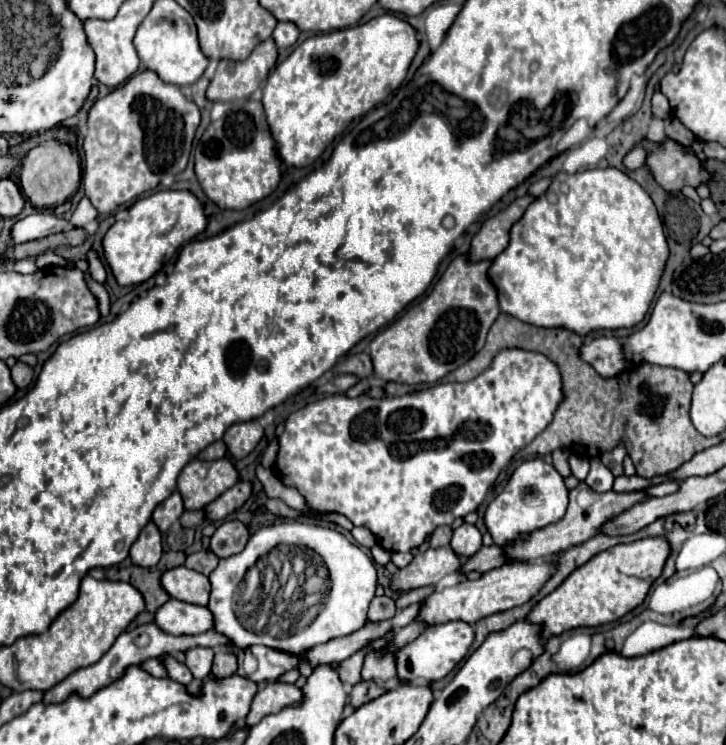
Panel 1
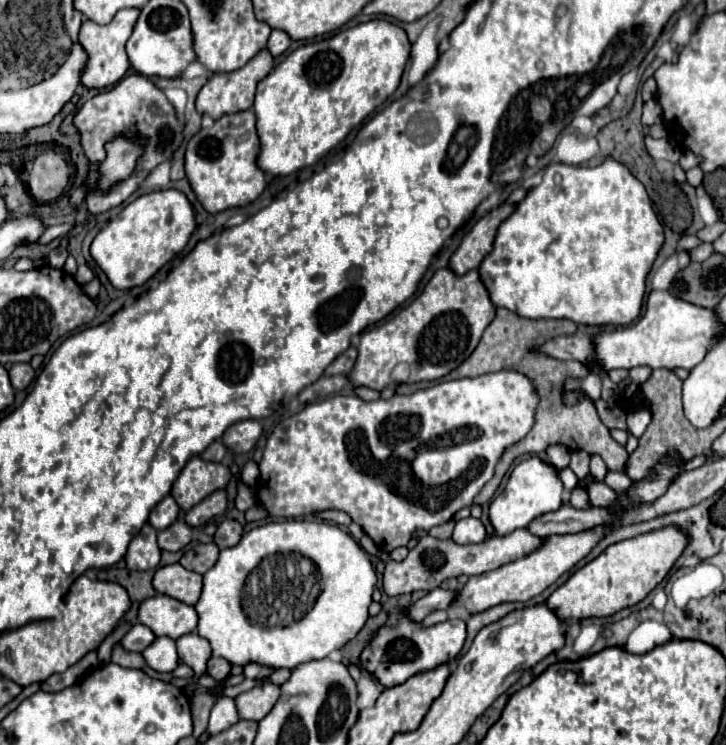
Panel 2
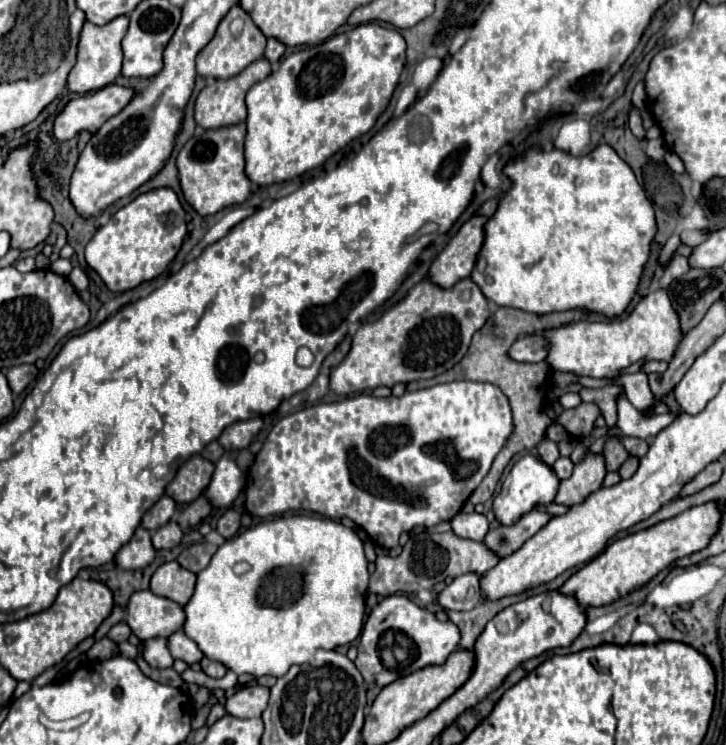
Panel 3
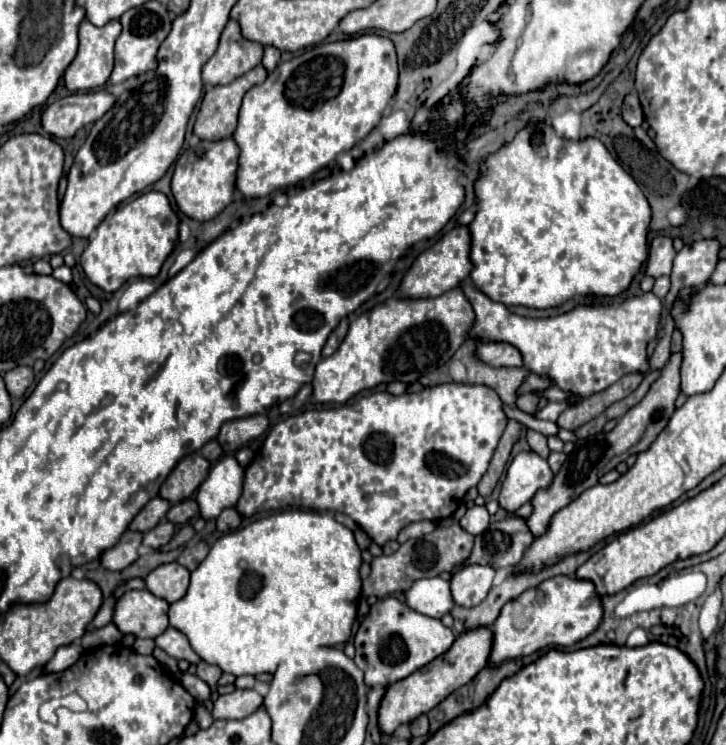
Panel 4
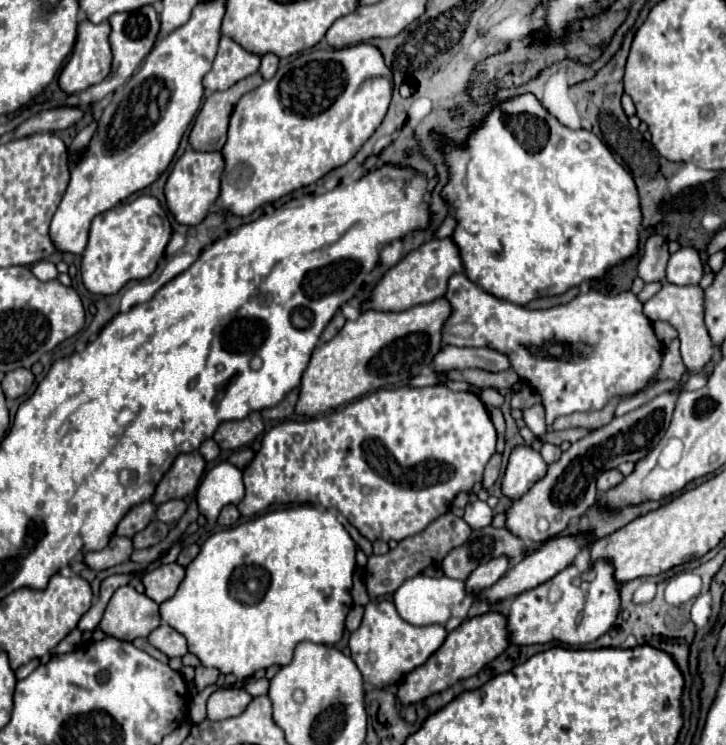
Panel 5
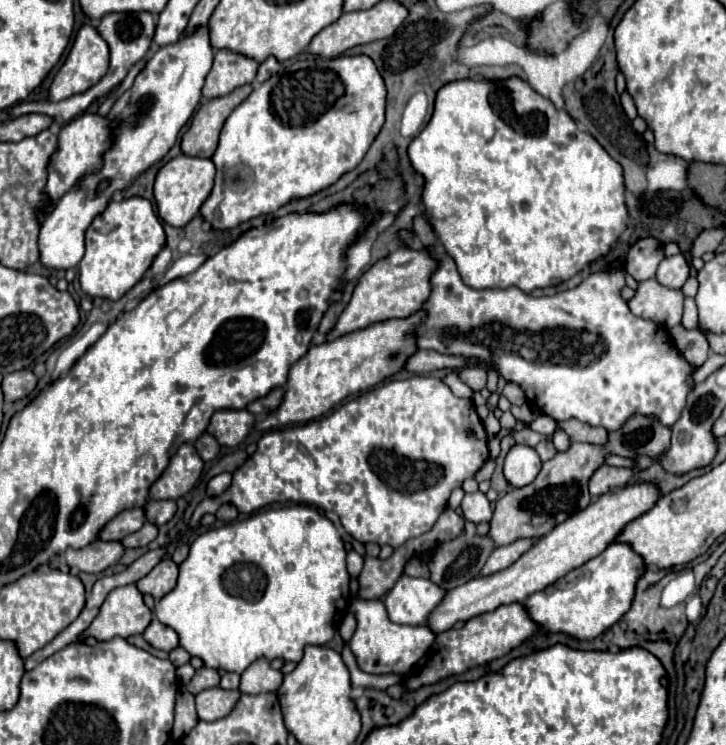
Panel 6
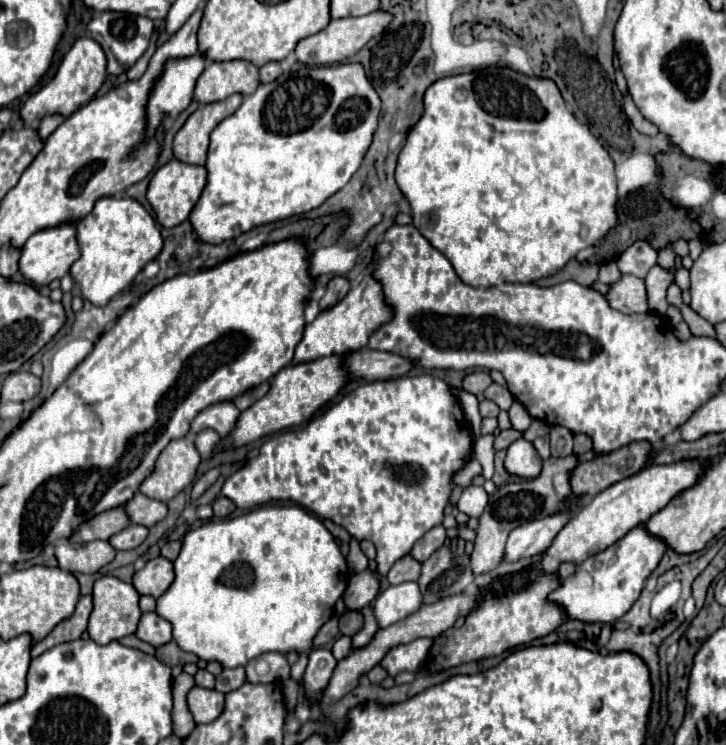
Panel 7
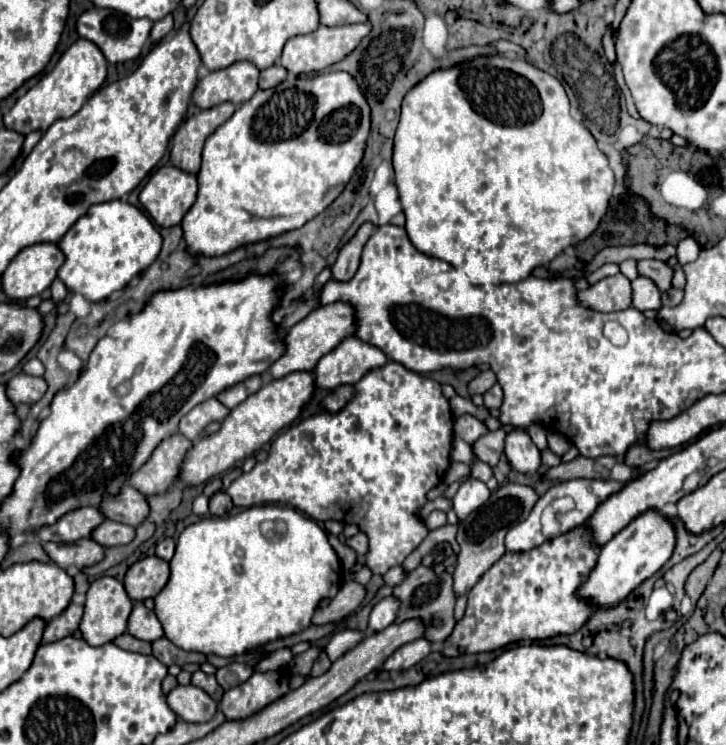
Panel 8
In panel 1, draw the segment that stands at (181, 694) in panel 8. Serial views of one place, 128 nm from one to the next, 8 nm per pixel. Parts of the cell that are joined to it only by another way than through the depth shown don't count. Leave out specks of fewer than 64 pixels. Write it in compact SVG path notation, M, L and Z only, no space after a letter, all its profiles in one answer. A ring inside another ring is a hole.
M276 682L276 684L266 684L258 690L250 714L246 716L246 726L254 726L258 724L264 716L268 714L276 714L286 706L294 706L300 704L304 700L304 692L294 686L294 684L284 684L284 682Z

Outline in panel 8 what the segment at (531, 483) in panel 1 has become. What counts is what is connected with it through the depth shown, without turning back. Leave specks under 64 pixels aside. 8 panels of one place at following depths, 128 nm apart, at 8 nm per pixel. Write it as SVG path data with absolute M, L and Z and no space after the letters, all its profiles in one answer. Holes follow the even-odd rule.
M514 430L506 436L506 450L504 450L512 470L522 474L536 474L542 460L540 450L530 440L530 436L522 430Z

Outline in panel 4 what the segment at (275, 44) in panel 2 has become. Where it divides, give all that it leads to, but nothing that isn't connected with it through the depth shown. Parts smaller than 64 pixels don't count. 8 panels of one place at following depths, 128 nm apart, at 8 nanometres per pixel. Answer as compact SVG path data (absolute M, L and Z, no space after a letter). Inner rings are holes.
M266 46L264 48L264 58L262 58L264 68L270 72L278 62L280 62L280 50L274 48L274 46Z

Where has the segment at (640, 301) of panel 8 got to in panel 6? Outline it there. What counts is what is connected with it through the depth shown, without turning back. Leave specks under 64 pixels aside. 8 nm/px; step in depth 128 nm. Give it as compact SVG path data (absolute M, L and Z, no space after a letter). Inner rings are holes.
M682 252L676 256L664 258L656 272L656 280L668 288L682 288L688 276L690 276L690 264L686 262L686 256Z

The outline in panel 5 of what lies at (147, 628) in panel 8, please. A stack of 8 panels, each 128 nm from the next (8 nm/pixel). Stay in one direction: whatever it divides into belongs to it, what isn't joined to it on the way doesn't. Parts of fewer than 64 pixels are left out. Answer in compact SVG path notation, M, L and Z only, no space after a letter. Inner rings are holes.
M160 624L150 636L148 636L150 644L154 648L158 648L160 652L164 652L168 658L174 656L184 656L188 652L188 644L184 640L184 636L180 632L176 632L174 628L170 628L168 624Z

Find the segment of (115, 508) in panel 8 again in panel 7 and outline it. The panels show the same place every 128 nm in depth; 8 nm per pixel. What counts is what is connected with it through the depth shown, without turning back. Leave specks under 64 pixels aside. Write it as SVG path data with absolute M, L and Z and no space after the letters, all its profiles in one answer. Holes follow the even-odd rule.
M138 492L126 504L126 512L128 512L132 524L142 524L146 528L152 528L156 522L164 520L164 516L168 514L168 506L160 500L152 500L152 498Z

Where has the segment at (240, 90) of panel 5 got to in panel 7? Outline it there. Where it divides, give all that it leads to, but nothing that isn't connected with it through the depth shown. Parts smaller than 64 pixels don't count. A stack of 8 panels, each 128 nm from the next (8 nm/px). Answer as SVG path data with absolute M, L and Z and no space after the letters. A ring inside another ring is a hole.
M232 94L226 100L202 104L174 136L174 156L188 164L206 164L212 130L242 104L242 94Z

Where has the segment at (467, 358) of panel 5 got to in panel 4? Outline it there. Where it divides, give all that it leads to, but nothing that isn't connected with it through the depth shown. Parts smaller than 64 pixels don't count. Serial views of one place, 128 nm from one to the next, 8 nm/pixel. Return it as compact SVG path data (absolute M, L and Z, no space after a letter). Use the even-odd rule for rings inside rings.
M484 342L478 348L478 356L490 366L524 366L520 350L506 342Z

